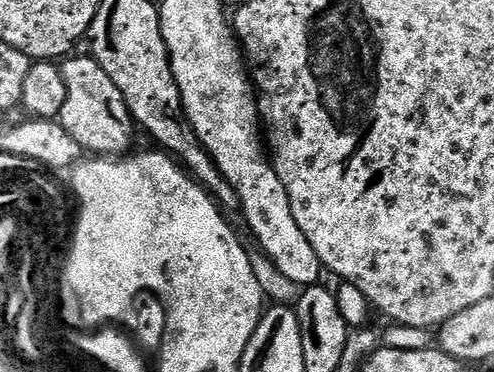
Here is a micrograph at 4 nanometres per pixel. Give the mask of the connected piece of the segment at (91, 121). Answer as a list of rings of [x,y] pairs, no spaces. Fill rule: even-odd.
[[[82,53],[78,59],[73,58],[66,58],[60,64],[63,81],[67,85],[67,101],[63,101],[59,122],[63,125],[63,129],[67,129],[67,133],[71,133],[71,137],[75,137],[75,141],[79,141],[82,152],[92,153],[97,157],[124,156],[130,150],[129,142],[133,139],[135,124],[133,118],[129,116],[127,105],[123,101],[123,93],[119,93],[115,81],[111,81],[111,77],[107,77],[103,65],[99,65],[88,54]]]

